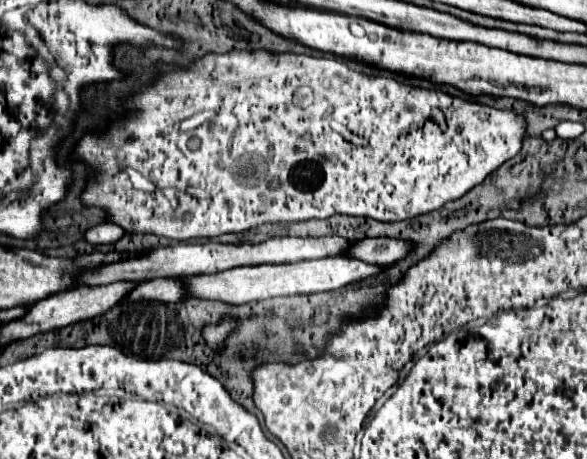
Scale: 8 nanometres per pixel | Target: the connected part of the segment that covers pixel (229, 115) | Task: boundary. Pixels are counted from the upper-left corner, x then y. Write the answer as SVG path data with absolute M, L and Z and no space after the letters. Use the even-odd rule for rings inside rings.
M265 50L257 52L231 52L231 54L207 54L205 58L197 60L189 70L177 68L177 66L161 66L161 76L157 82L149 88L143 88L135 98L127 100L127 108L131 114L125 120L115 122L105 136L87 134L79 146L77 156L89 162L89 166L97 168L95 180L87 180L87 188L81 194L81 200L87 206L99 206L105 208L109 214L109 222L119 224L127 234L159 234L173 240L191 240L191 238L215 238L229 232L243 232L253 226L261 226L267 222L303 222L311 218L329 218L333 214L349 214L349 216L367 216L383 222L395 222L405 220L409 216L419 216L431 210L441 208L449 200L461 198L465 192L469 192L473 186L481 184L489 172L499 168L505 160L513 158L521 150L521 140L525 136L525 120L517 116L513 110L495 110L489 106L481 106L471 100L453 98L443 92L431 92L423 88L413 88L399 84L397 80L377 80L363 76L349 68L343 60L317 60L311 56L299 56L299 54L269 54ZM299 86L311 86L315 94L315 102L309 108L293 106L293 92ZM433 110L441 110L445 116L443 128L437 126L429 116L435 116ZM211 112L211 118L203 122L199 128L193 130L193 136L187 136L187 132L181 132L181 122L201 114ZM331 122L339 122L339 132L333 130ZM127 168L137 170L141 176L145 176L153 184L153 192L141 192L133 186ZM167 190L175 192L175 206L167 198Z

